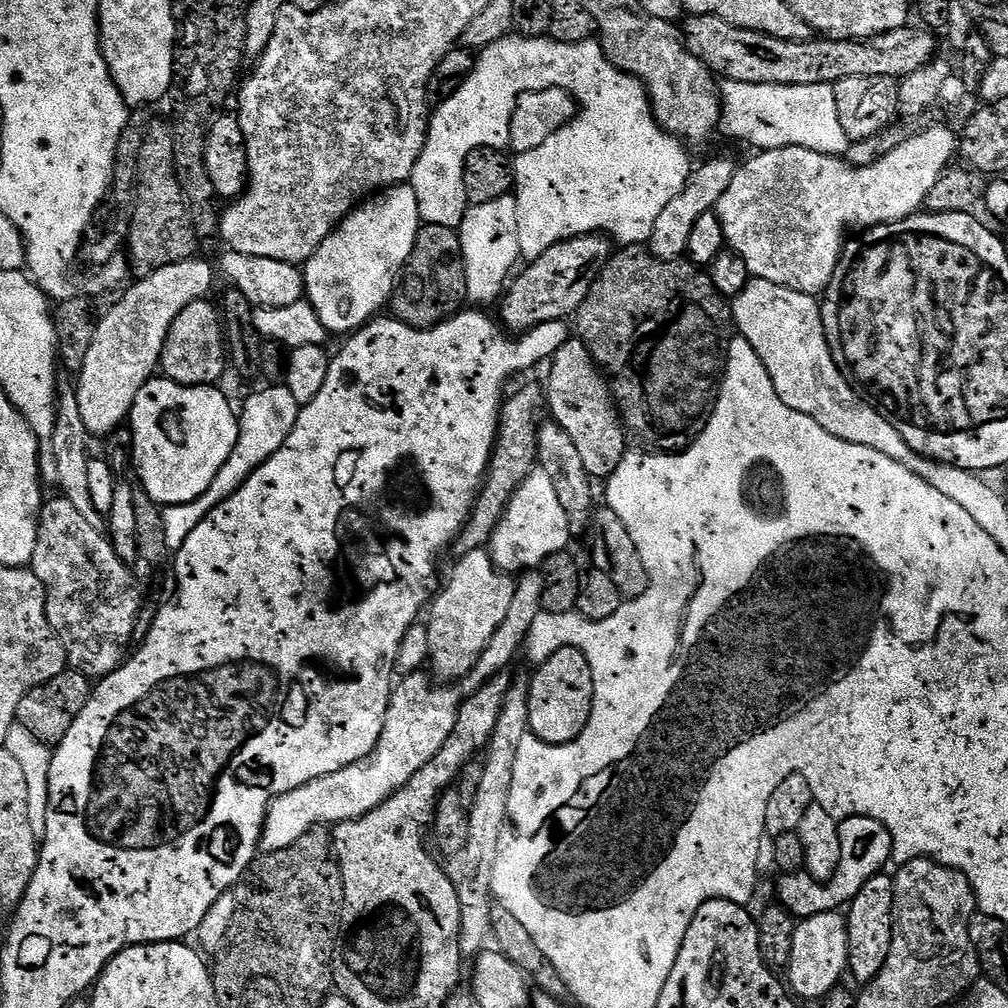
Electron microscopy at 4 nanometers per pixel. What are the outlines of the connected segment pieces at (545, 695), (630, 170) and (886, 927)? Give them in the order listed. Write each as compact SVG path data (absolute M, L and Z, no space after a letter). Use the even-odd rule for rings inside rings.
M559 648L545 657L544 665L530 676L528 683L528 730L547 744L568 744L577 740L582 730L586 730L586 722L590 722L590 710L594 706L594 674L582 650Z
M509 34L503 36L498 42L494 42L490 47L479 49L476 56L476 65L472 73L462 82L462 86L457 92L443 97L439 101L440 105L437 108L435 105L434 111L431 113L426 146L414 166L410 181L414 194L418 198L418 214L421 221L424 224L450 226L451 228L459 229L466 211L466 197L464 195L464 163L466 158L479 148L507 149L510 142L510 120L514 114L514 106L518 102L518 98L527 92L546 90L547 88L561 88L569 92L576 100L578 111L575 120L570 121L565 128L555 131L537 149L519 153L513 161L513 183L514 195L517 200L516 217L521 257L525 261L531 262L542 254L546 254L546 250L550 250L550 246L561 244L563 240L572 240L575 236L591 236L593 234L603 234L620 246L647 245L650 234L654 234L654 226L658 222L658 217L662 215L664 207L676 195L682 194L694 164L693 161L688 161L688 156L684 153L686 151L685 145L660 127L655 114L652 112L652 101L648 98L648 91L645 90L644 83L637 76L632 76L629 72L623 72L622 69L615 68L604 53L604 48L595 39L583 40L577 44L564 44L560 40L554 40L548 36Z
M881 874L870 878L862 890L846 908L848 922L848 972L863 986L875 980L876 975L886 966L892 941L892 907L894 906L894 879Z

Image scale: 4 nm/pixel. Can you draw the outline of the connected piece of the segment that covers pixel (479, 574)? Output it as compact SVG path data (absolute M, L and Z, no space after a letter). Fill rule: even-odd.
M487 551L471 552L459 557L455 563L444 589L442 584L427 613L430 668L432 666L431 671L444 682L456 682L452 680L467 677L471 672L486 650L486 642L494 638L494 630L502 626L510 602L514 602L516 589L516 580L509 573L500 571Z

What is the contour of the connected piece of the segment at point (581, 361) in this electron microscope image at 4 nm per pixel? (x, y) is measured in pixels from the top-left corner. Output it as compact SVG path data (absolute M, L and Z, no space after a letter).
M570 338L565 344L558 346L558 350L552 356L547 368L546 408L551 419L555 420L558 426L562 426L562 430L566 430L566 434L570 434L579 456L582 457L582 463L586 465L586 474L590 474L593 481L607 481L608 477L614 474L614 470L618 470L624 457L626 429L620 418L616 397L608 387L608 381L603 371L596 365L596 360L590 354L590 350L578 338Z

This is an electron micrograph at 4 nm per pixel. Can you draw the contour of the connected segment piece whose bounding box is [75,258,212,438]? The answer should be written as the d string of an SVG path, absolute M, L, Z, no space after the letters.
M201 258L183 260L170 266L162 266L162 270L151 272L148 276L137 279L136 285L109 310L99 317L99 324L94 334L94 343L86 355L85 365L78 373L80 382L75 385L78 406L81 408L82 422L85 423L89 437L103 436L108 438L120 428L132 415L134 398L138 398L138 390L153 379L160 363L160 355L166 342L166 334L170 334L170 326L174 326L174 318L190 306L190 302L205 299L212 288L212 268Z

